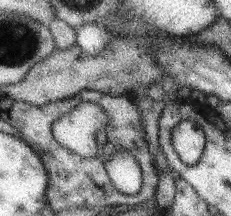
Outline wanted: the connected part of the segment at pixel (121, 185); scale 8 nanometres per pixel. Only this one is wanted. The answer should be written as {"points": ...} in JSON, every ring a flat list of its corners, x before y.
{"points":[[116,151,103,162,111,185,124,195,135,195,142,185,140,166,129,151]]}

